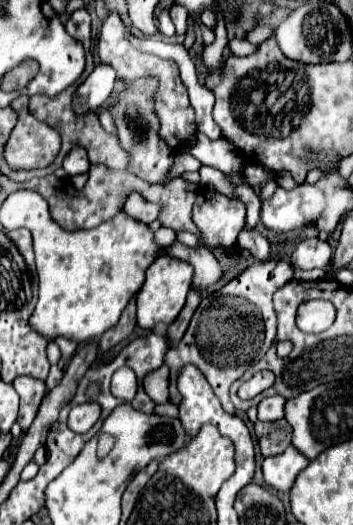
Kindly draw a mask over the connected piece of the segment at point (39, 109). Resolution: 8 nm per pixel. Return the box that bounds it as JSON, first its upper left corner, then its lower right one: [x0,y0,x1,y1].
[28,85,130,171]

